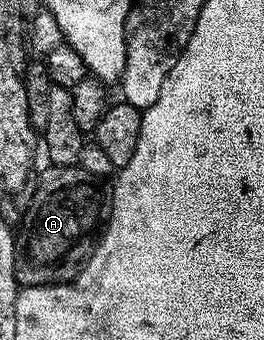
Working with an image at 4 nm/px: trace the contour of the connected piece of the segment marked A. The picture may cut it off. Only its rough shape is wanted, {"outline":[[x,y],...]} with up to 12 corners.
{"outline":[[79,164],[39,171],[16,234],[16,281],[72,282],[106,190]]}

